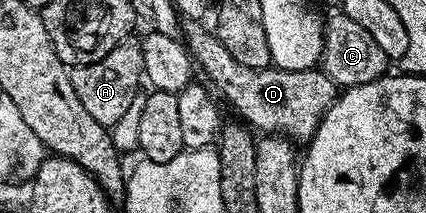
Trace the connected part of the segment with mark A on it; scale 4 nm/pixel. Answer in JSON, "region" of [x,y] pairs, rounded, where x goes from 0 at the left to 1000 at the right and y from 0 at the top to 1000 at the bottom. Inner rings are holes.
{"region":[[[308,188],[284,202],[275,225],[265,225],[265,244],[256,244],[218,300],[164,315],[171,432],[181,432],[181,469],[190,469],[200,526],[209,526],[209,545],[218,545],[228,582],[270,601],[270,587],[305,526],[308,493],[312,516],[329,455],[326,380],[333,390],[340,366],[336,221],[319,202],[315,216],[312,202]],[[317,455],[322,455],[319,479]]]}

